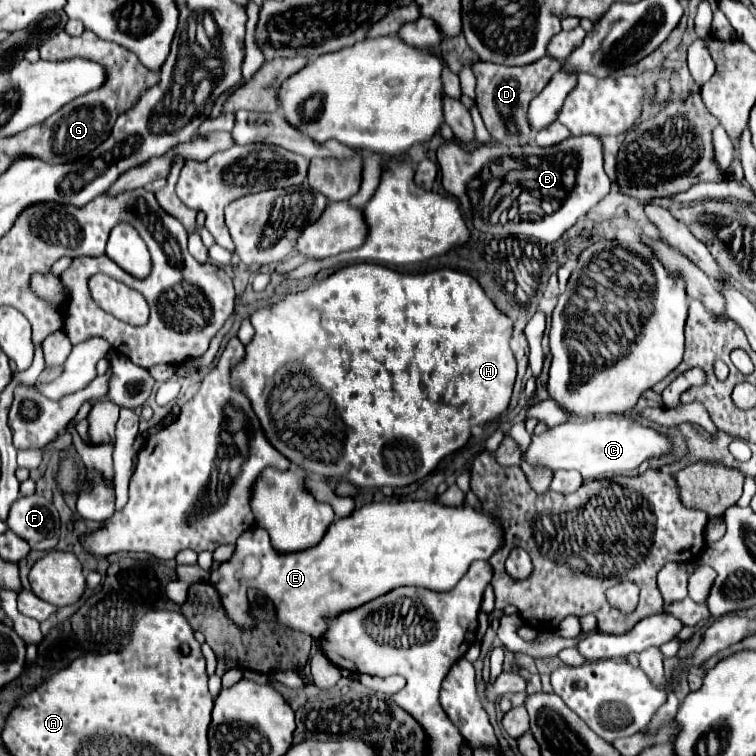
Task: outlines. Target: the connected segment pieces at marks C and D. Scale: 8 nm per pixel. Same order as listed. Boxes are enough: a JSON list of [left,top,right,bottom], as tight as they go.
[[523,417,673,479],[473,55,563,147]]

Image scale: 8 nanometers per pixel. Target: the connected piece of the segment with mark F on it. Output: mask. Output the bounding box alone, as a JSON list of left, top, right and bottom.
[7,495,61,543]

